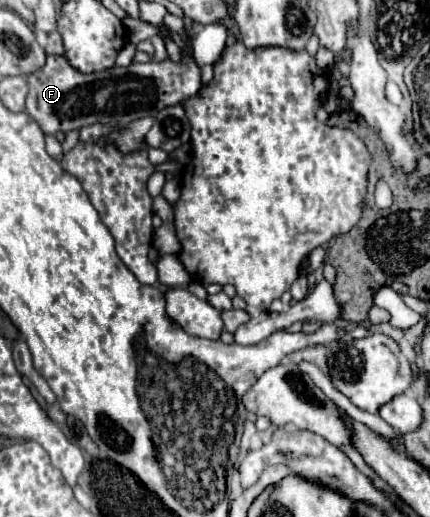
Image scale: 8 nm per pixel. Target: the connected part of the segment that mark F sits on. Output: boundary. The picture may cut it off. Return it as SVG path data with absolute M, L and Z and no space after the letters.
M187 39L187 55L183 63L177 65L169 59L161 63L131 63L129 67L111 67L97 73L81 73L73 69L65 57L47 55L47 63L27 75L29 95L27 113L37 121L45 135L55 135L57 131L81 129L93 123L131 123L141 117L151 117L157 111L177 105L201 91L201 69L193 59L193 49Z

